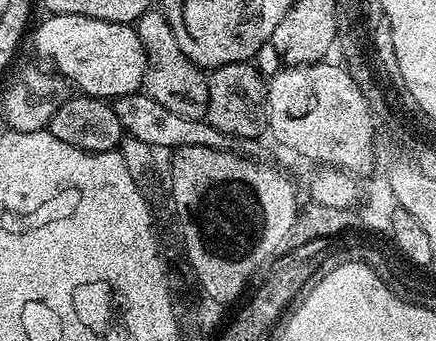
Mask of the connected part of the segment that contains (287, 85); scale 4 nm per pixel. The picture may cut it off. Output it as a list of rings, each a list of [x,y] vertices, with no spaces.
[[[327,61],[304,66],[284,65],[266,83],[266,129],[278,145],[293,148],[300,159],[319,161],[352,176],[367,176],[375,162],[377,148],[371,143],[371,127],[353,76],[344,69],[333,68]]]

